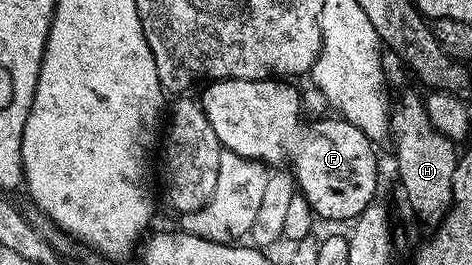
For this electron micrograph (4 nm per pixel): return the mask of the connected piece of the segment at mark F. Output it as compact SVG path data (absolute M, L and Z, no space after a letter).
M342 117L327 118L312 118L308 127L296 133L295 143L299 146L299 152L295 155L293 174L302 198L318 218L354 221L376 198L375 190L379 187L379 159L375 156L377 147L355 124Z

